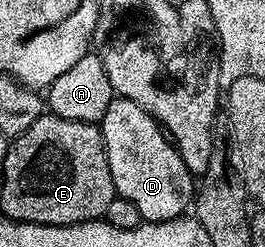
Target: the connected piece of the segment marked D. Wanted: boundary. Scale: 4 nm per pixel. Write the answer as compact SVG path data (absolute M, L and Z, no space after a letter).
M115 97L114 102L108 104L108 112L104 112L100 129L117 197L132 200L147 222L180 218L191 209L196 198L195 175L184 164L166 131L140 104Z

